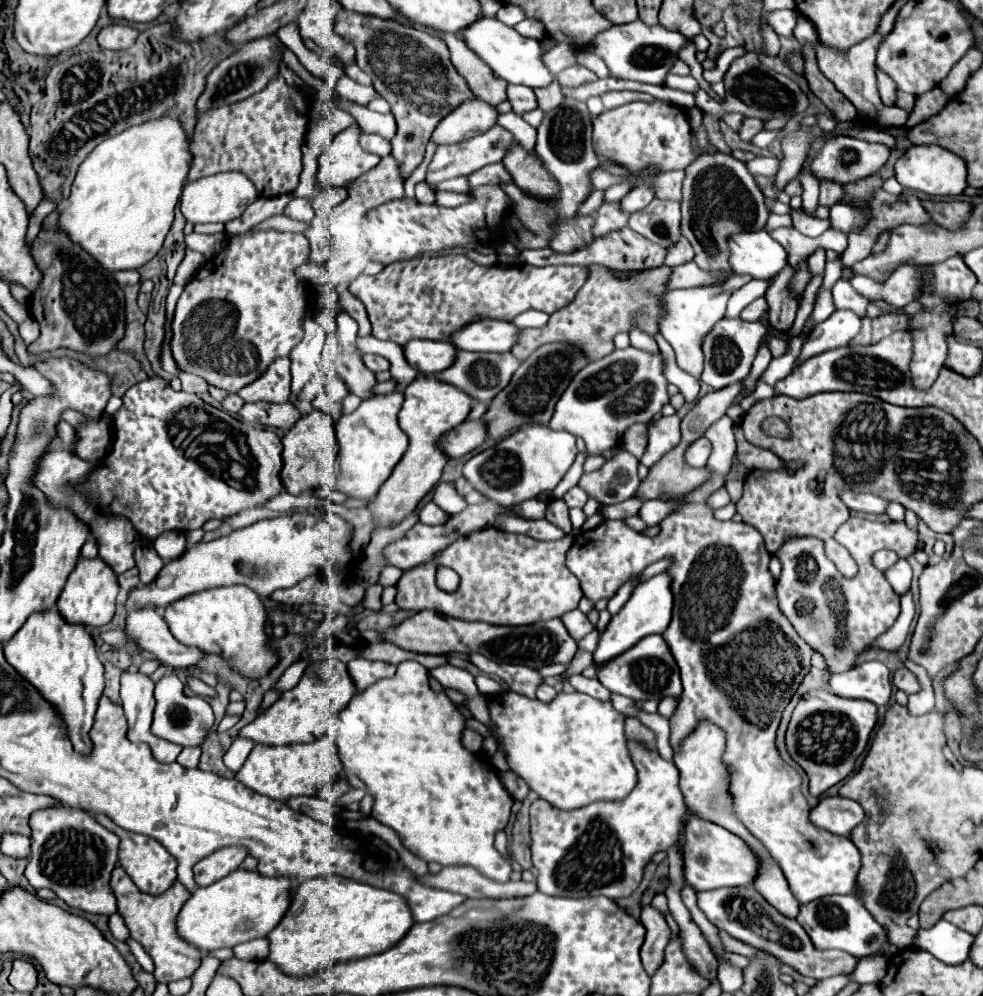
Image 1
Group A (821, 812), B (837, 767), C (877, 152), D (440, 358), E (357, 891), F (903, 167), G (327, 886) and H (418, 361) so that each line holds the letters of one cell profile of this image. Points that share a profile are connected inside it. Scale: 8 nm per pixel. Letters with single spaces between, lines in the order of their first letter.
A
B
C
D H
E G
F

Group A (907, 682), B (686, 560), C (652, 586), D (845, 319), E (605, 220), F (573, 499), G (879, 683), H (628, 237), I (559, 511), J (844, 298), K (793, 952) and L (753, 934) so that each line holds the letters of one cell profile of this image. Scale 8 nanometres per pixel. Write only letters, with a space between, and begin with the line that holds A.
A
B
C
D
E
F
G
H
I
J
K L

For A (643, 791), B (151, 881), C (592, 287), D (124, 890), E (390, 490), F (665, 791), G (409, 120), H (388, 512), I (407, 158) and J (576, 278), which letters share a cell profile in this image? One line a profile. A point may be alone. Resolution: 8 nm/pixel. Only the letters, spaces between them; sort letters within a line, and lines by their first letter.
A F
B
C
D
E H
G I
J

